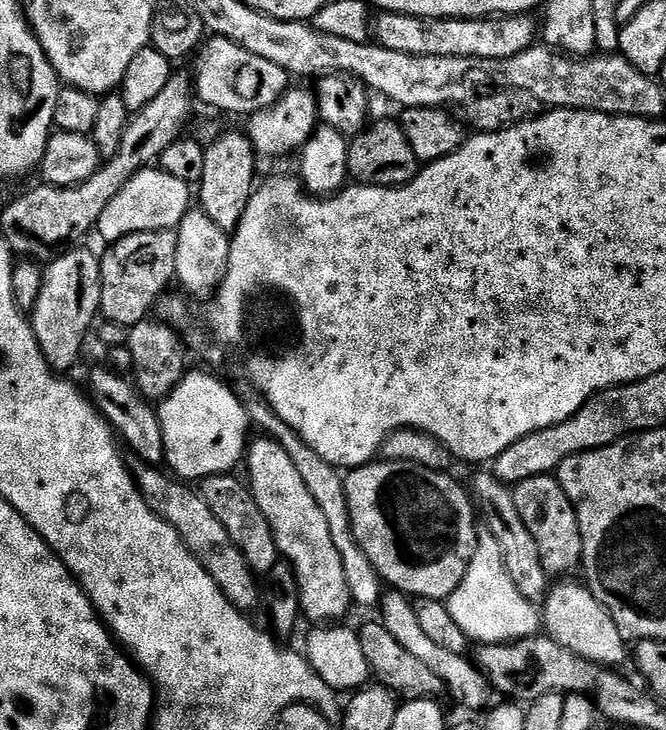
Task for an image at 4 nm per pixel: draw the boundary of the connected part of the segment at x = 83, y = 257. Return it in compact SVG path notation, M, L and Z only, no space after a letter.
M76 246L69 251L61 252L43 269L41 293L38 294L37 304L30 313L34 338L38 338L38 346L46 362L57 374L68 374L68 371L79 362L80 351L88 340L88 331L100 316L100 256L84 247Z

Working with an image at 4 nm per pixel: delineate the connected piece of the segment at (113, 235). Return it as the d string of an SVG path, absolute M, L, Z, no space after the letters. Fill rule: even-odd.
M159 166L144 168L102 210L102 218L95 226L104 242L115 242L130 234L157 232L158 230L175 230L179 228L182 218L188 209L193 207L194 192L182 178L174 178L174 174L166 174Z

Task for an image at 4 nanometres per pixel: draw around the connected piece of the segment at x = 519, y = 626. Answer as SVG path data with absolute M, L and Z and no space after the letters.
M487 530L477 535L466 578L462 578L458 590L454 590L446 603L454 622L458 622L469 641L477 645L510 644L513 640L535 636L542 628L542 616L537 605L526 602L526 598L518 594L518 586L514 586L514 582L510 582L510 574L506 574L502 546L498 546L498 538Z

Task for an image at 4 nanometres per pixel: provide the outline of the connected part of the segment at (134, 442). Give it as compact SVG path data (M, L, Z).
M111 367L96 368L92 372L91 399L101 416L112 425L113 432L125 445L129 444L131 455L142 458L148 464L157 466L165 463L166 442L162 438L162 422L159 411L145 400L135 383L127 375L121 374Z

